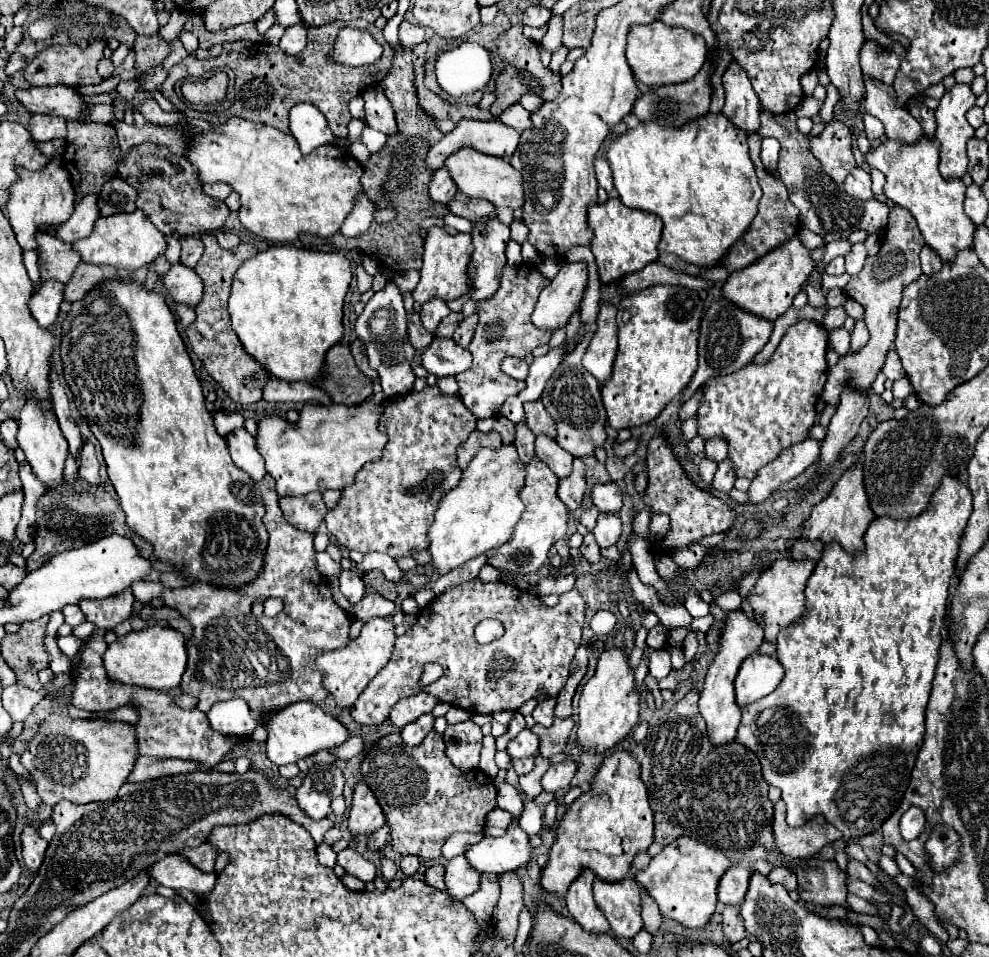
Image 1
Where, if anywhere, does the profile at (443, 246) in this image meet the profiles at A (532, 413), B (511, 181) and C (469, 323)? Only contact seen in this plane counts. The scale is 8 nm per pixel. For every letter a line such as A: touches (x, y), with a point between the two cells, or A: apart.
A: apart
B: apart
C: apart

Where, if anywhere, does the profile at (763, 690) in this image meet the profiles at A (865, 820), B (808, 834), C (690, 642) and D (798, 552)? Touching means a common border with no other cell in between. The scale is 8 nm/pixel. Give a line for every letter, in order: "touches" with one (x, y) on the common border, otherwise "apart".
A: touches (775, 688)
B: apart
C: apart
D: apart

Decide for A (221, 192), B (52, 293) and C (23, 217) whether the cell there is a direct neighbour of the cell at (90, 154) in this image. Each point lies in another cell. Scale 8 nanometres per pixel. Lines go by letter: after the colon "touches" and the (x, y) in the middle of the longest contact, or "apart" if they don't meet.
A: apart
B: apart
C: touches (71, 178)

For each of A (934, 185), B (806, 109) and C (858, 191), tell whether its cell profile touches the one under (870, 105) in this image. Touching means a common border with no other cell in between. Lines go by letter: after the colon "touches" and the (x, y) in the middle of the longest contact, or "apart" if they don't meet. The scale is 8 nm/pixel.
A: touches (903, 142)
B: apart
C: apart

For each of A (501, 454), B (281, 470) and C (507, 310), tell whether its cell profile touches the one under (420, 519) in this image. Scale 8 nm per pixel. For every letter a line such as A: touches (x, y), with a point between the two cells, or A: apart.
A: touches (437, 508)
B: touches (381, 450)
C: touches (467, 407)

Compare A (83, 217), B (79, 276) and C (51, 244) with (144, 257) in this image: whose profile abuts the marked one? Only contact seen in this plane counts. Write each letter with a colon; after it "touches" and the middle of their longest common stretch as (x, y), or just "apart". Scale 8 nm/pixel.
A: touches (90, 233)
B: touches (103, 265)
C: touches (76, 251)

